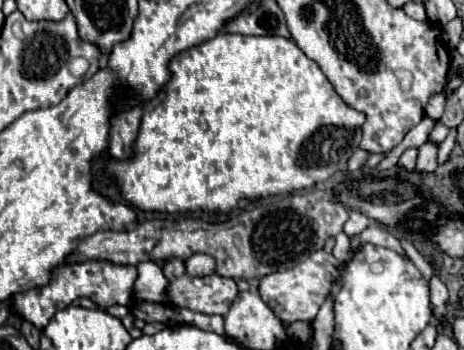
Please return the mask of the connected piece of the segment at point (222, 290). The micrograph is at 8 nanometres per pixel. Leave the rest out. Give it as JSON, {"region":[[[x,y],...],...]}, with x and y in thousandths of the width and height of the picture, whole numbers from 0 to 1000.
{"region":[[[366,740],[349,769],[366,797],[366,866],[379,877],[405,877],[444,900],[487,900],[513,843],[504,797],[466,780],[444,791],[397,786],[397,751],[388,740]]]}

